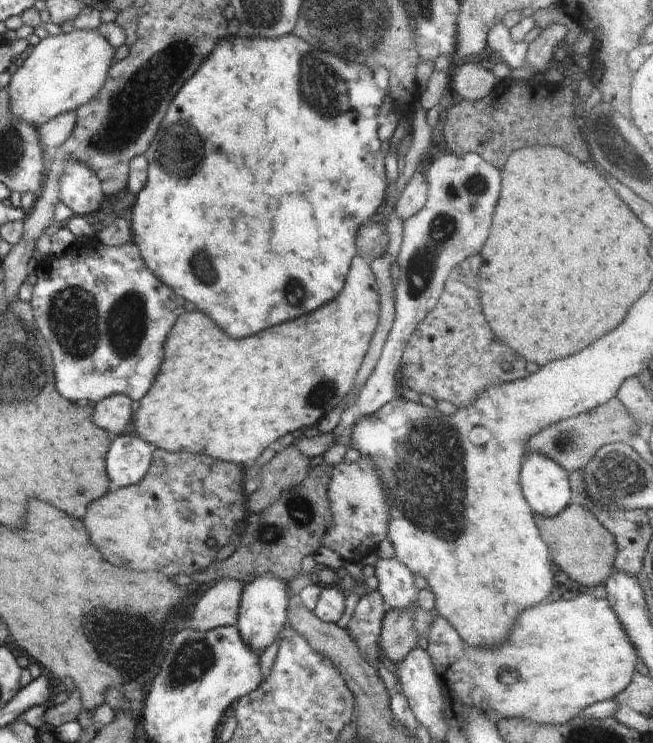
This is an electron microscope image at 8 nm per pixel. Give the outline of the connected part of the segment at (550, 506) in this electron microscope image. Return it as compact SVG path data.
M540 451L525 453L519 481L534 513L557 515L572 502L569 472Z

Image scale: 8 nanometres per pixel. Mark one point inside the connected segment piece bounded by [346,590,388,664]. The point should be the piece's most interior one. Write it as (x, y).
(365, 626)

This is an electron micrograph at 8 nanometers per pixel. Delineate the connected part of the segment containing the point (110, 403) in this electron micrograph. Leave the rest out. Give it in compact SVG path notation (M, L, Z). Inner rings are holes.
M113 394L96 403L91 416L96 426L111 432L113 436L121 435L133 422L134 413L126 395Z

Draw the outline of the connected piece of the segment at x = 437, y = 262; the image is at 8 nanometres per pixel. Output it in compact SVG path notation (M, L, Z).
M450 152L425 164L429 193L421 211L403 222L403 239L397 256L400 275L395 288L395 313L388 338L372 374L366 379L356 400L344 409L338 426L333 430L335 443L324 451L327 465L336 466L344 461L349 448L345 441L360 419L373 415L379 408L395 399L399 380L401 356L419 322L437 305L450 271L468 257L481 252L490 234L492 212L500 192L500 174L495 166L479 154L455 155Z

